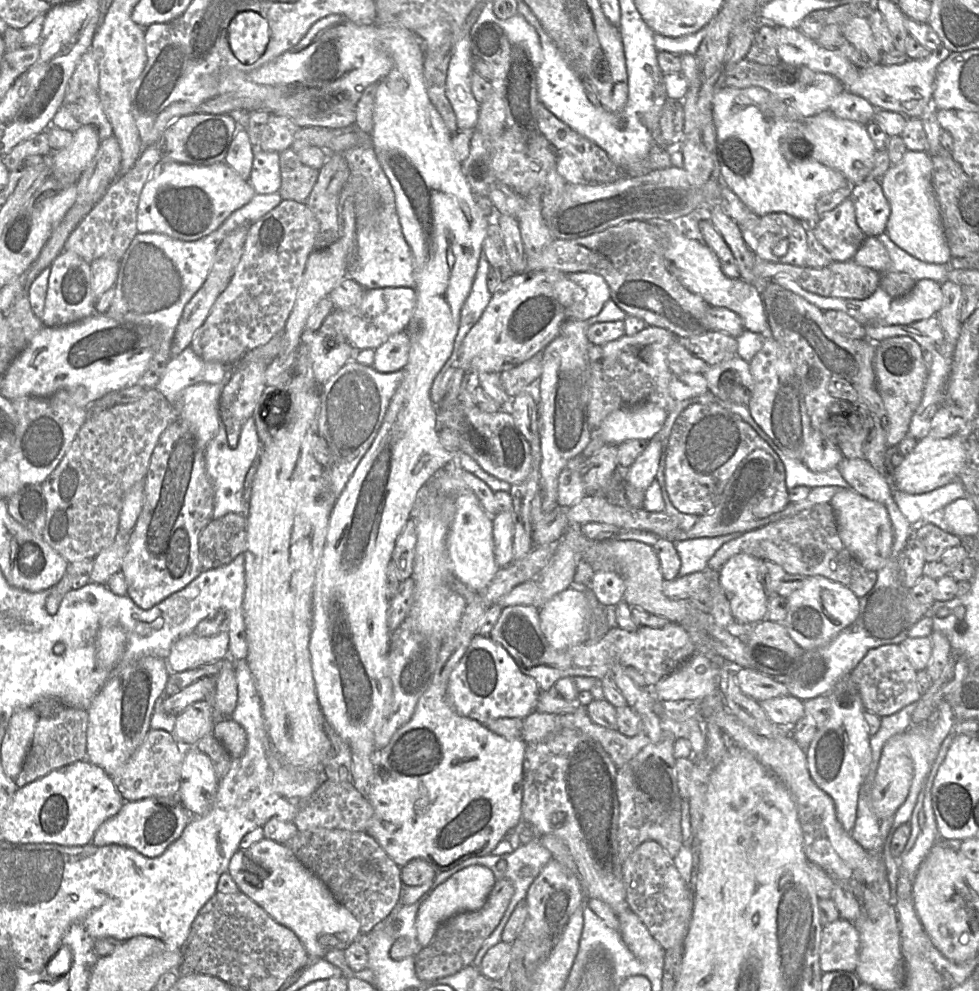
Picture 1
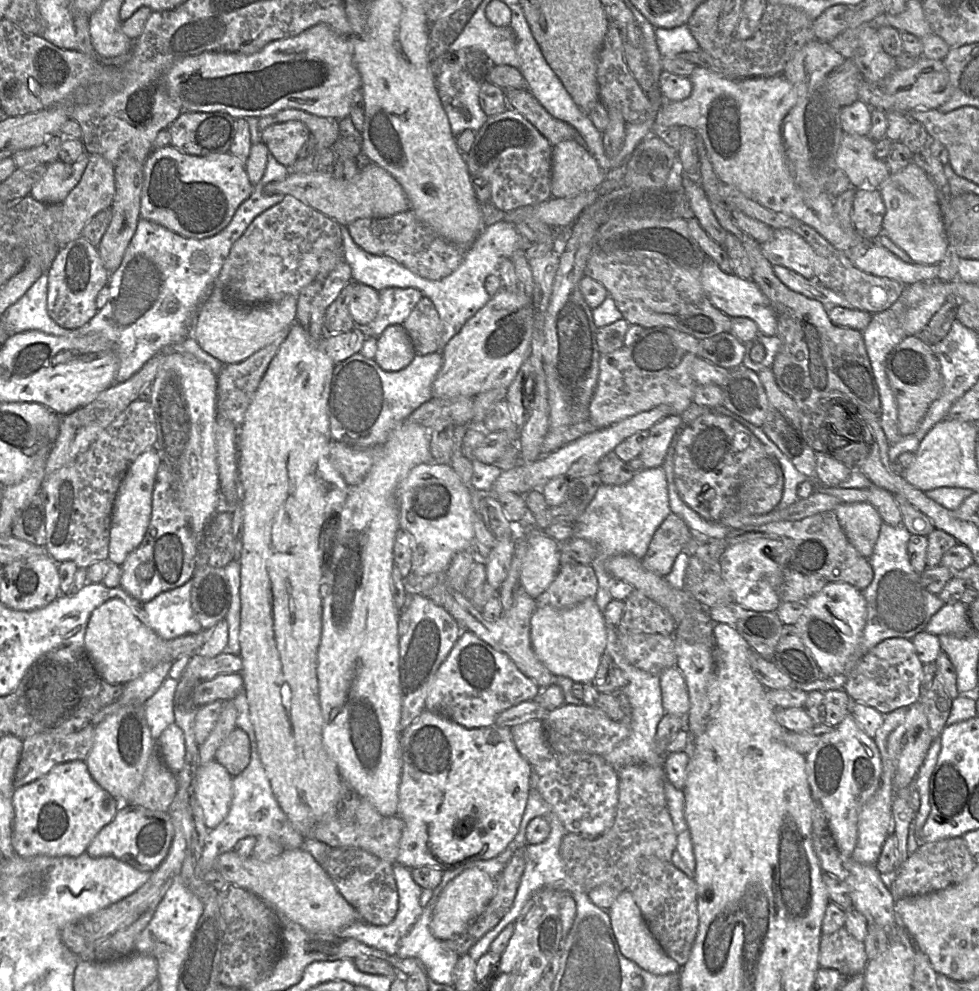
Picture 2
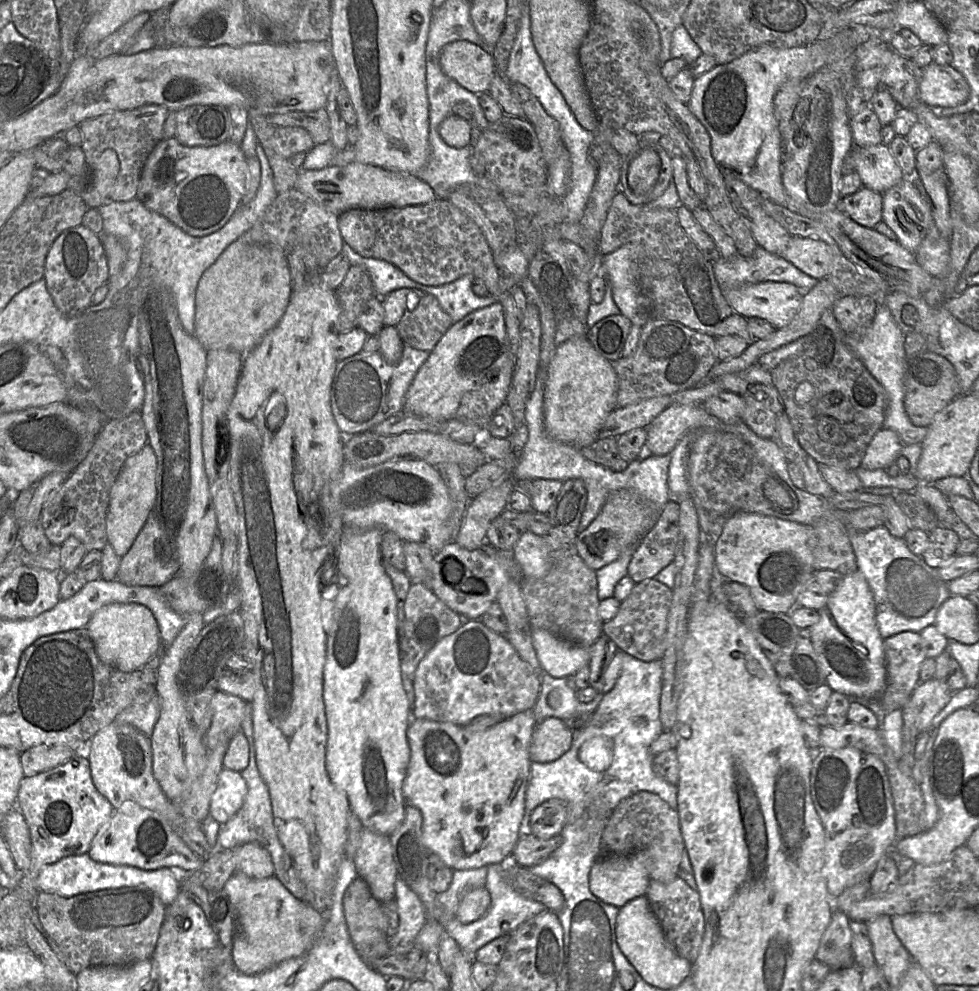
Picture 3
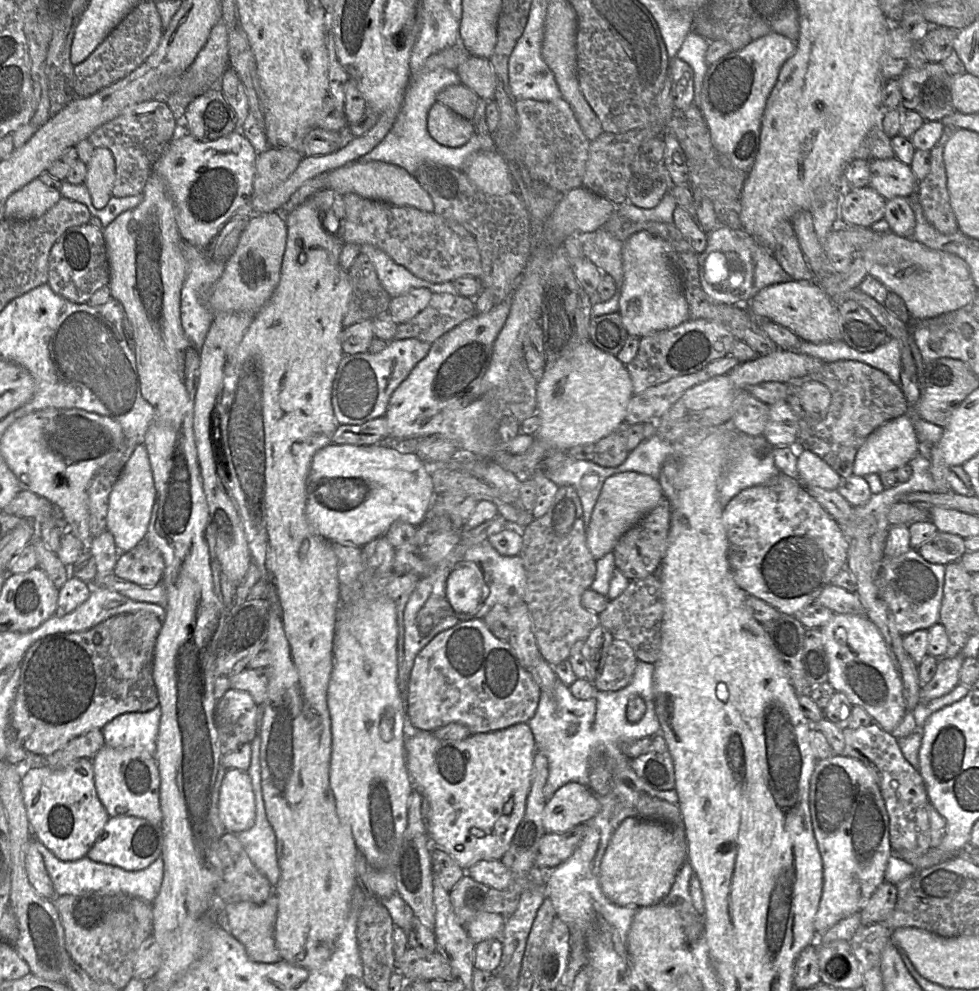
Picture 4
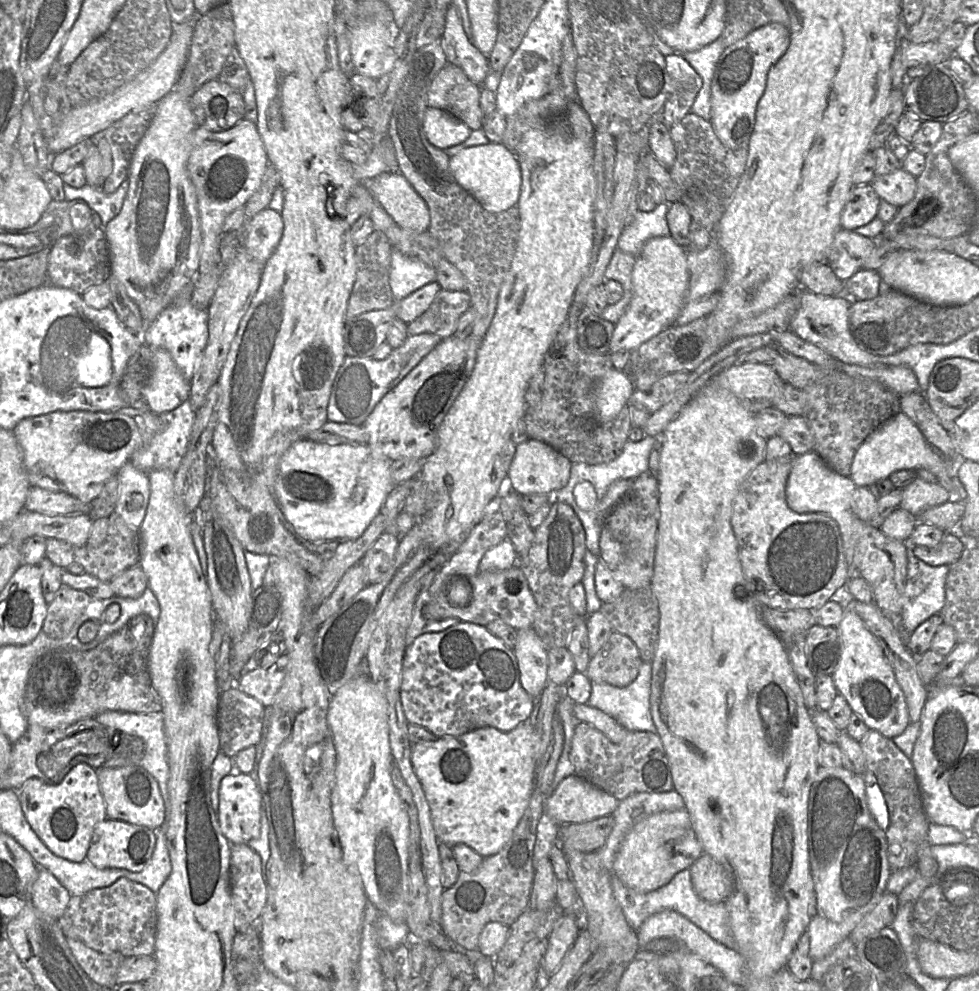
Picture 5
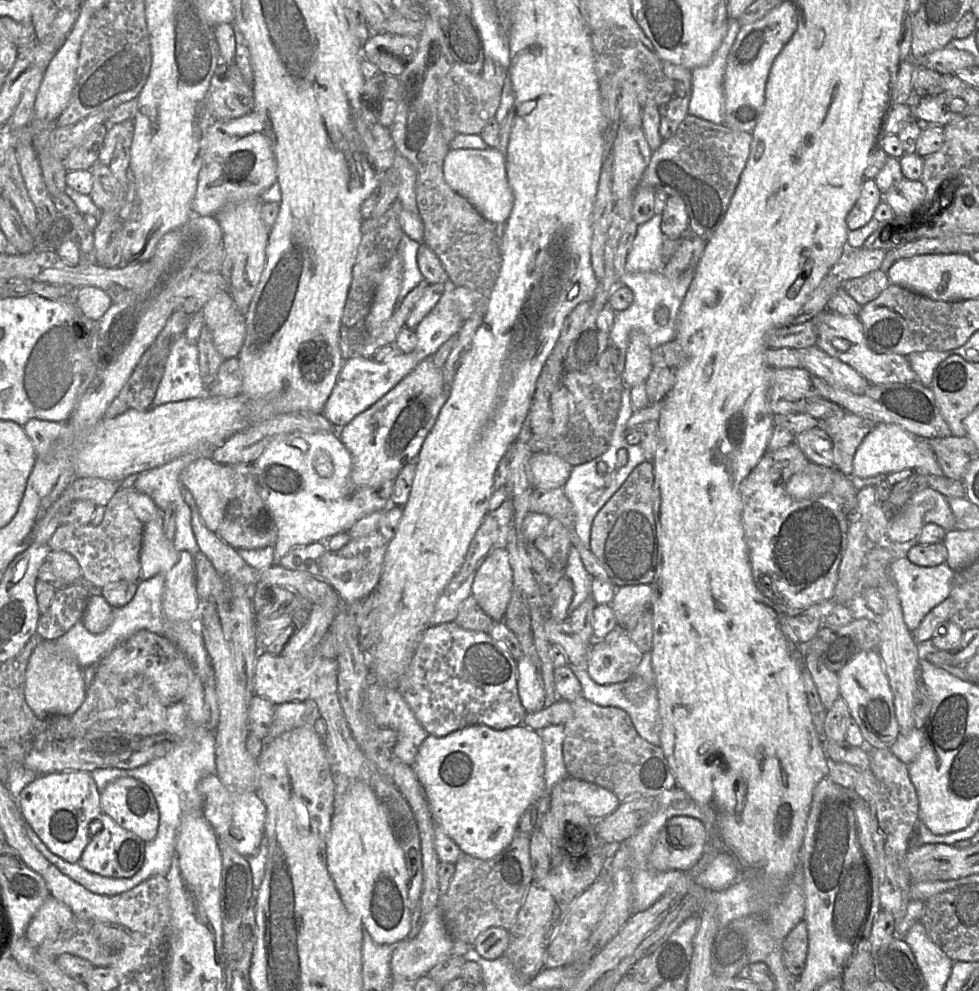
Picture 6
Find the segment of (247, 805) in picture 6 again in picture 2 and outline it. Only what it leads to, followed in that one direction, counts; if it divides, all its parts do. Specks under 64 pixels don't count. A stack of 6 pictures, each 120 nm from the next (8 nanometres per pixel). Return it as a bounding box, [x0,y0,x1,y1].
[194,759,233,829]

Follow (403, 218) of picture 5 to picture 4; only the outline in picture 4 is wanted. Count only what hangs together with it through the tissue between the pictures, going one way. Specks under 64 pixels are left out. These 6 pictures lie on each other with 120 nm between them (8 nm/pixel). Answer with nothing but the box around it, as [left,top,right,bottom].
[323,161,434,212]

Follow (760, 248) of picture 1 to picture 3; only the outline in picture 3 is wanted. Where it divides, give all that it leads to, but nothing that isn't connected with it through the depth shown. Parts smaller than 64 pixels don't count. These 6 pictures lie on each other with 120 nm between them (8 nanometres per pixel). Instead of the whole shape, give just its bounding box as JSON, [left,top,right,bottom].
[781,236,831,280]

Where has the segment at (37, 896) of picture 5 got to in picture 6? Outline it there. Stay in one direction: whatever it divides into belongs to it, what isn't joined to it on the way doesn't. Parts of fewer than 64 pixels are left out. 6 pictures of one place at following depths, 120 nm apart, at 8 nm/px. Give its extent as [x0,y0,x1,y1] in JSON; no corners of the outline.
[25,896,73,947]

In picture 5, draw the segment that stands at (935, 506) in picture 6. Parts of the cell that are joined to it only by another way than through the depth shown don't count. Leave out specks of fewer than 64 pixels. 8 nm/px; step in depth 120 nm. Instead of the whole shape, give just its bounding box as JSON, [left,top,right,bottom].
[900,477,951,517]

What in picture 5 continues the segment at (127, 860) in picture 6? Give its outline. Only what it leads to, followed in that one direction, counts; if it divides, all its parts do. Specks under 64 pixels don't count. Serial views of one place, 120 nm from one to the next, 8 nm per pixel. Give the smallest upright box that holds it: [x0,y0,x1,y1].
[85,817,154,872]

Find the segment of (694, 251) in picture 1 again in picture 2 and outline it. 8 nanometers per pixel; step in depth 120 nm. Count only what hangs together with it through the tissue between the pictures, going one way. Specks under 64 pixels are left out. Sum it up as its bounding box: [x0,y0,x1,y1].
[701,258,777,335]

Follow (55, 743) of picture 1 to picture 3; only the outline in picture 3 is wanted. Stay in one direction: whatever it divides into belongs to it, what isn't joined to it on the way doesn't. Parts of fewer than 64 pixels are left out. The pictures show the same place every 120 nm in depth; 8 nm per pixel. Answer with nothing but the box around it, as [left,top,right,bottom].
[20,741,90,776]

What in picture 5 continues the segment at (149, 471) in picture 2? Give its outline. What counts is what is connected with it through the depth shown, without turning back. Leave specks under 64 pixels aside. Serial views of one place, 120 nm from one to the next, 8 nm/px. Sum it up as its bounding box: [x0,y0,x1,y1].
[115,461,150,529]

